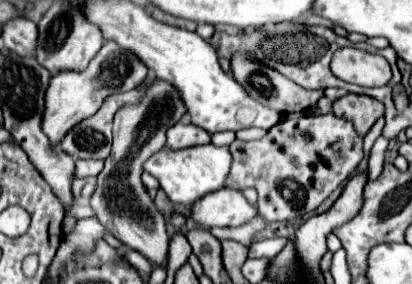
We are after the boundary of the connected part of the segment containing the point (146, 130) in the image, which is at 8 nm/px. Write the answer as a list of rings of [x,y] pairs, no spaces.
[[[154,80],[146,88],[140,102],[120,108],[114,116],[112,152],[104,162],[104,170],[98,174],[98,186],[90,198],[96,220],[100,220],[100,224],[104,224],[104,228],[122,244],[140,252],[160,268],[166,268],[168,264],[170,238],[166,232],[166,220],[154,206],[154,200],[148,196],[140,174],[144,170],[144,160],[166,144],[166,130],[180,122],[184,114],[186,108],[180,100],[180,92],[176,92],[176,88],[164,80]]]

